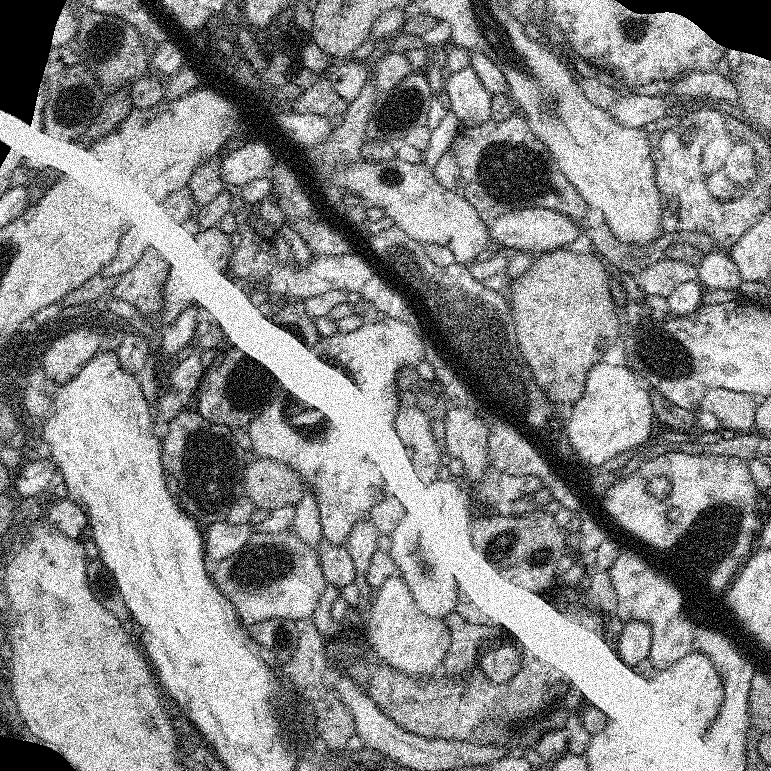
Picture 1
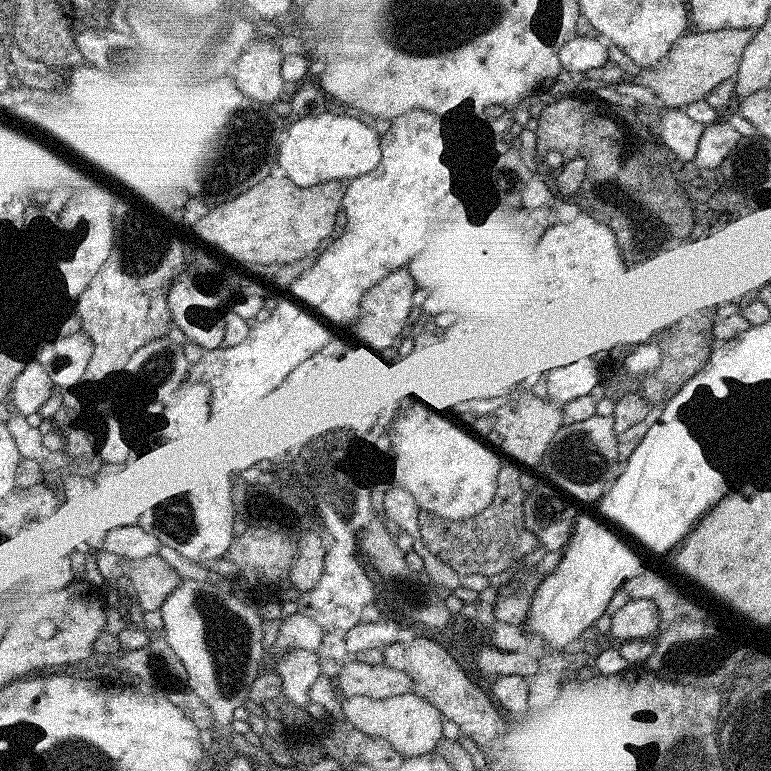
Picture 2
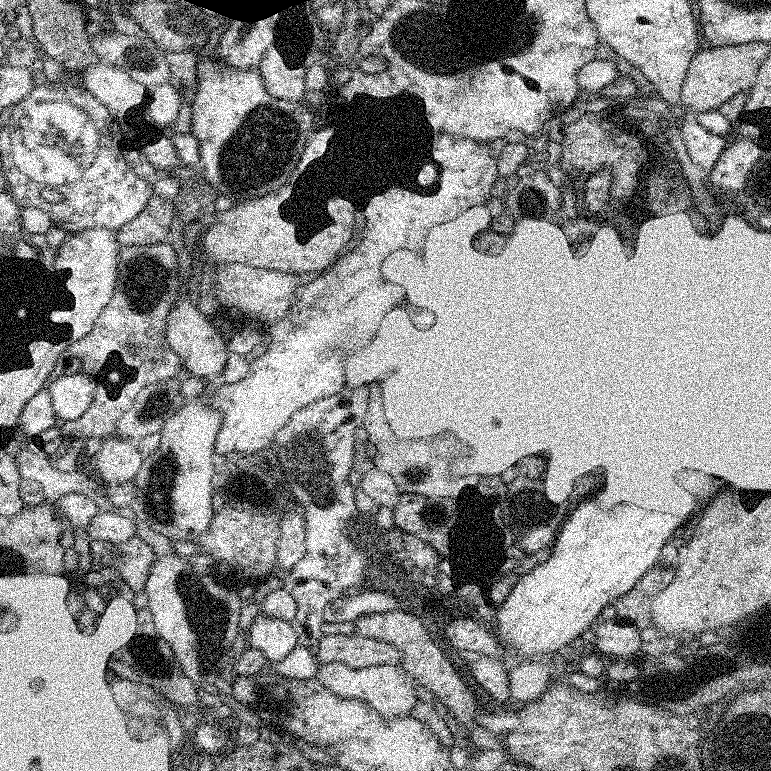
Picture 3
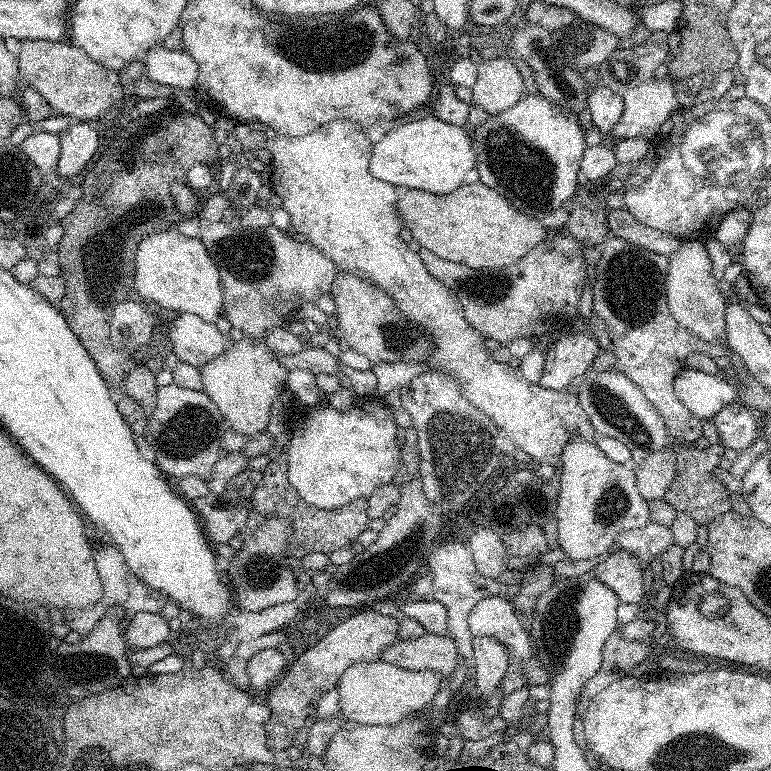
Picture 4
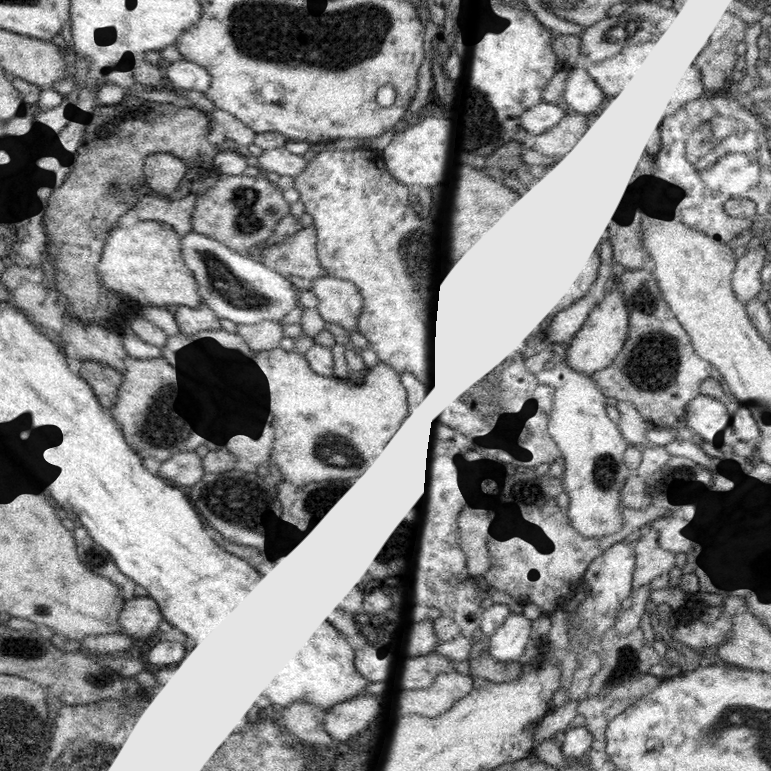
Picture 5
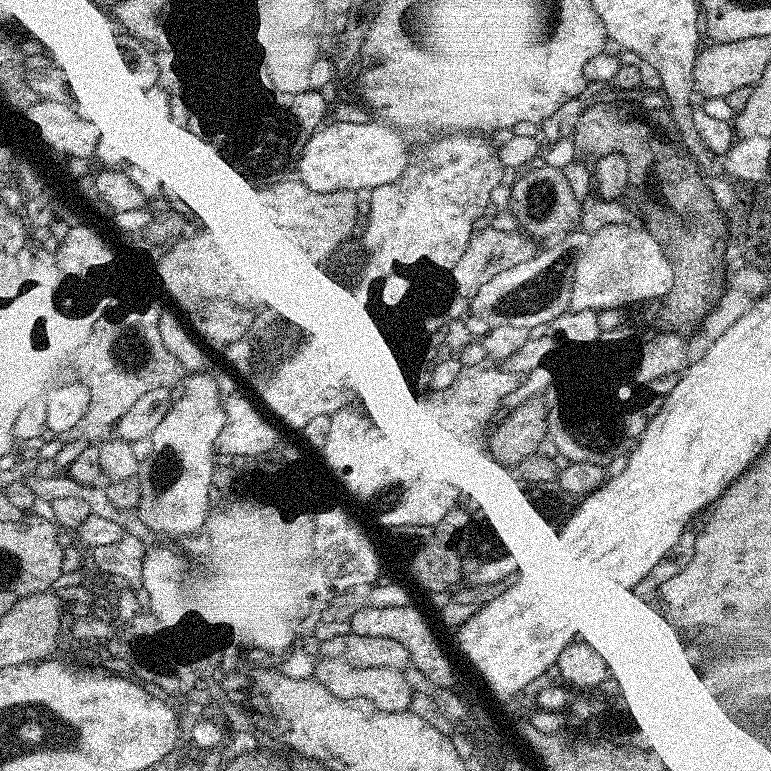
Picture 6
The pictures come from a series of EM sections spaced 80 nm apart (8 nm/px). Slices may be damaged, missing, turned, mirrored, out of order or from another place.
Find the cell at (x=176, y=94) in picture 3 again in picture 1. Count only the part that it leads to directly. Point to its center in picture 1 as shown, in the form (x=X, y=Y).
(x=715, y=270)

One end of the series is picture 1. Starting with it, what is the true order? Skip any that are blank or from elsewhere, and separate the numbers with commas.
1, 5, 6, 3, 2, 4

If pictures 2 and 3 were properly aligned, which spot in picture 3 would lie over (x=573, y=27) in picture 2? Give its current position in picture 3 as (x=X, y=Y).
(x=591, y=47)

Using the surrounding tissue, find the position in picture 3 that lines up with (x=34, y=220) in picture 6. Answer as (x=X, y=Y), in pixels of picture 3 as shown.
(x=28, y=223)

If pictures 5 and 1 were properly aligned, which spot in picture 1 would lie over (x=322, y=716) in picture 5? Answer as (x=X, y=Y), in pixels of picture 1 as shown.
(x=60, y=389)

